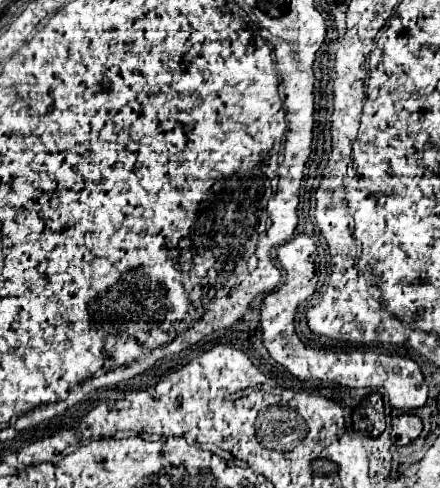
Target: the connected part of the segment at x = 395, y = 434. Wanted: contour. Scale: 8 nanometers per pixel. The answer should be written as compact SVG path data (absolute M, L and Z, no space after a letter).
M400 415L392 419L392 443L394 445L408 445L422 433L422 421L416 415Z

